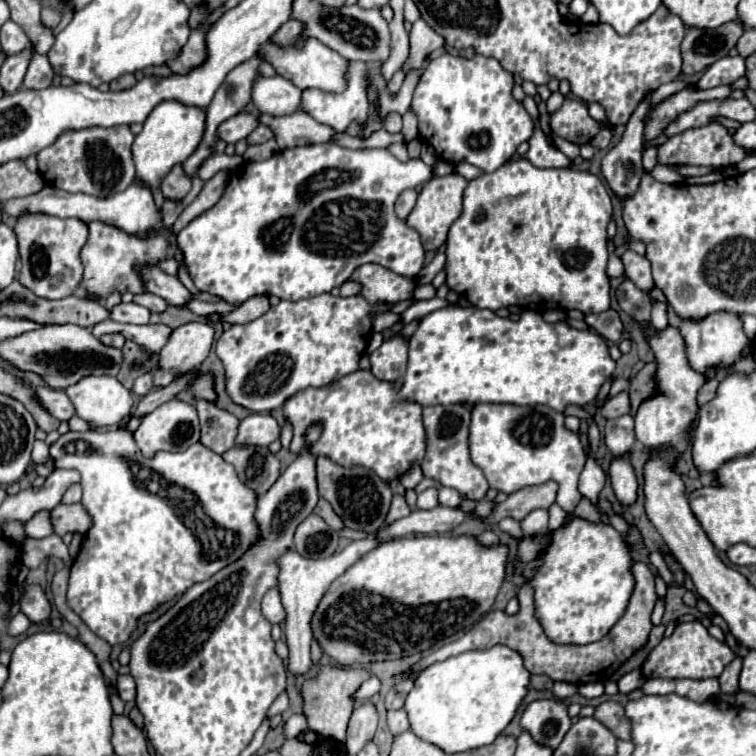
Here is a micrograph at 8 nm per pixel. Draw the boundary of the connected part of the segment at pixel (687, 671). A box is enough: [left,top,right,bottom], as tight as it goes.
[641,621,735,679]

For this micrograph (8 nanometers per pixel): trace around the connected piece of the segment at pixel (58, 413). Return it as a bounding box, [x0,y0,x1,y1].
[33,387,75,421]

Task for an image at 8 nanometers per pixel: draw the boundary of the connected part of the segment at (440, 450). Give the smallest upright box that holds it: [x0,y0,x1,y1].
[421,405,489,501]

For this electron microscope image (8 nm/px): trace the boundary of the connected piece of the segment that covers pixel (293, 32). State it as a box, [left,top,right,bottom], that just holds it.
[271,19,303,45]

